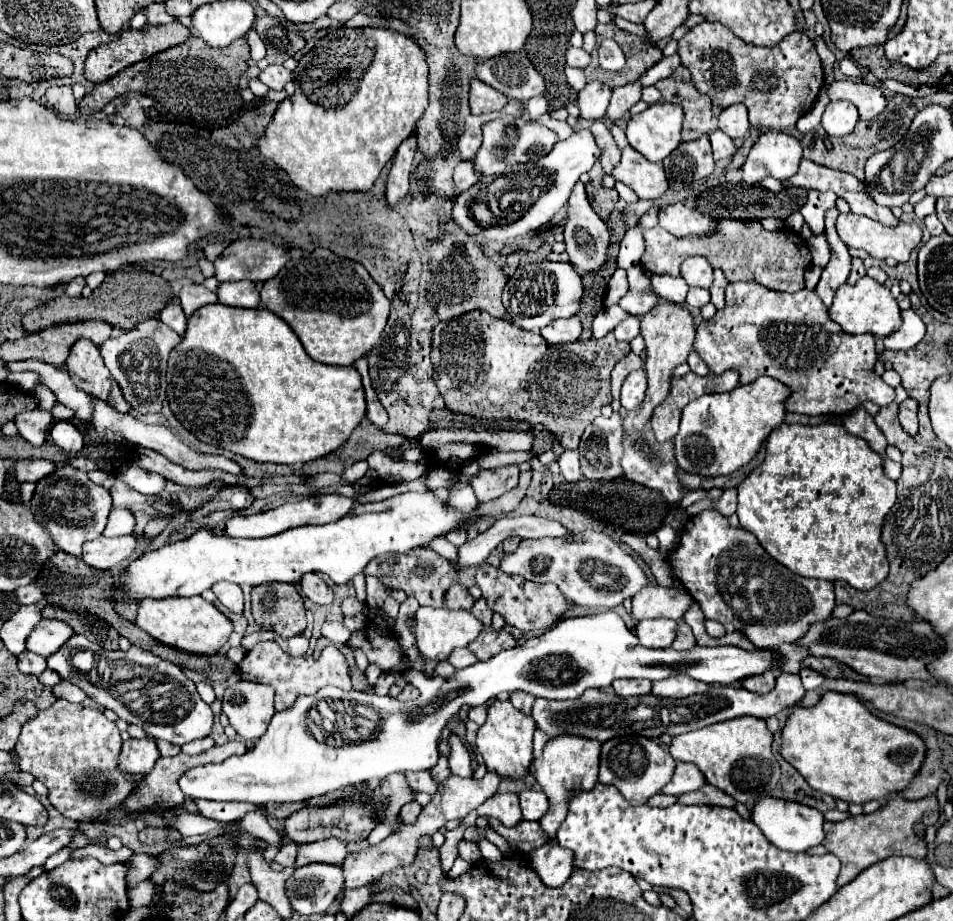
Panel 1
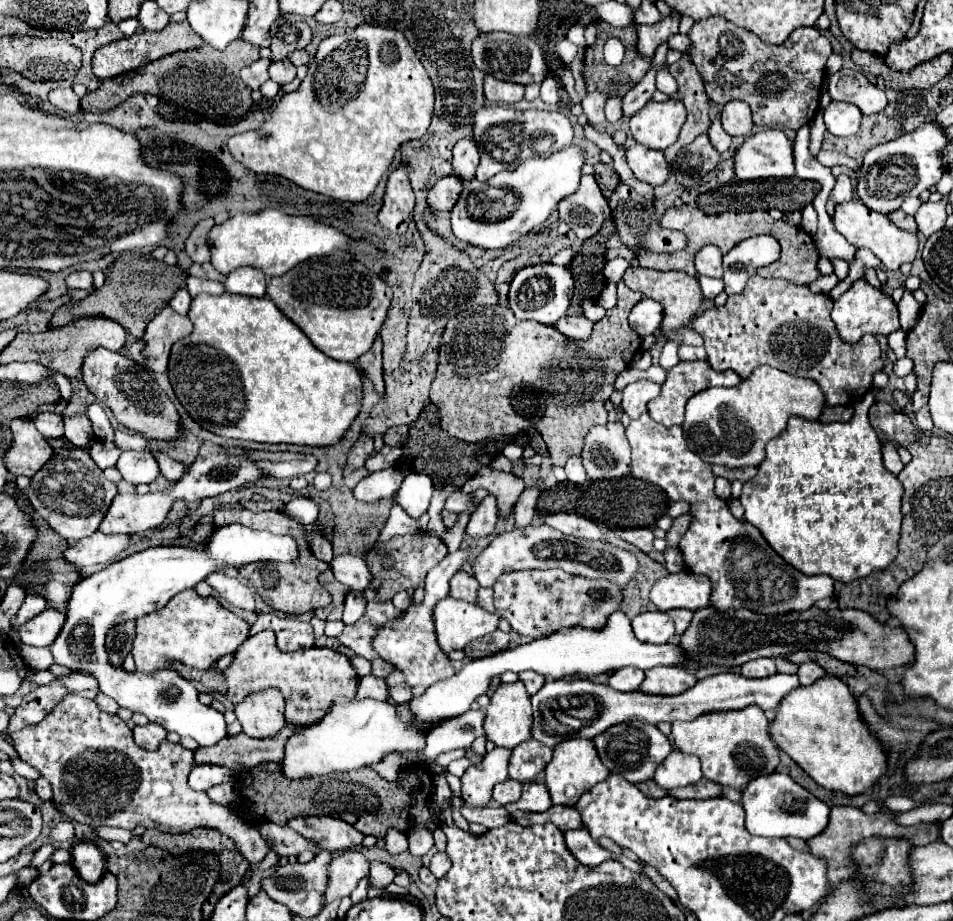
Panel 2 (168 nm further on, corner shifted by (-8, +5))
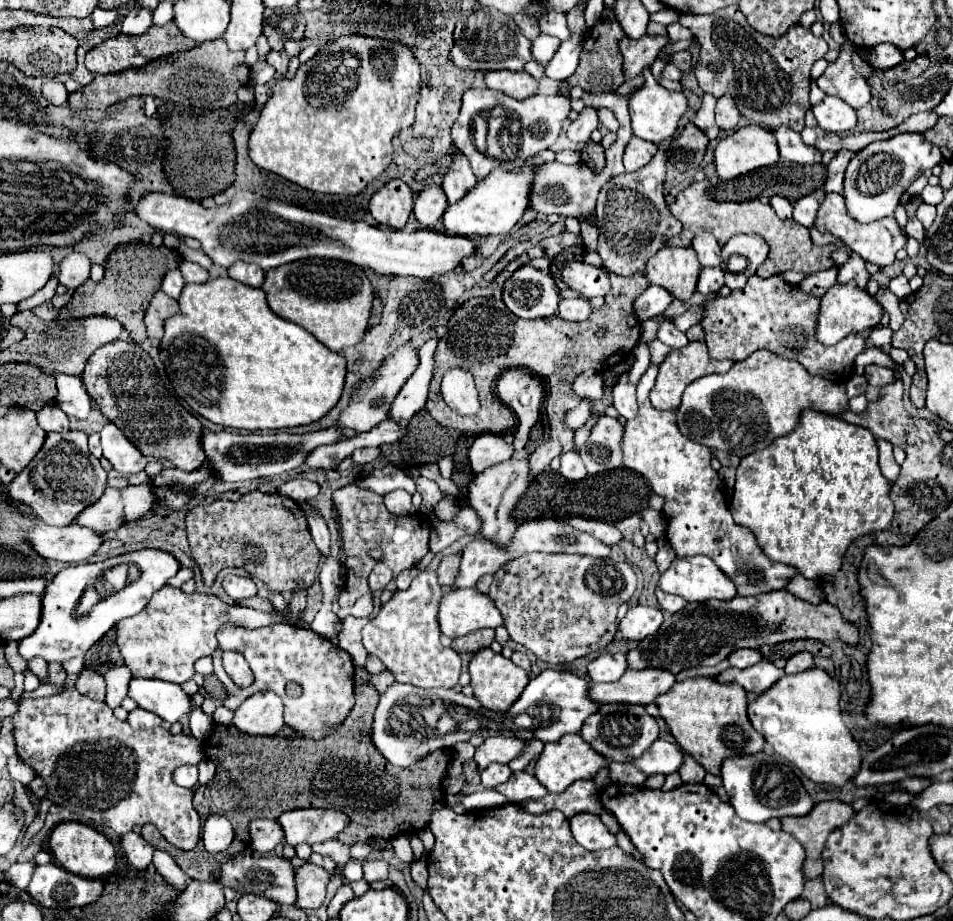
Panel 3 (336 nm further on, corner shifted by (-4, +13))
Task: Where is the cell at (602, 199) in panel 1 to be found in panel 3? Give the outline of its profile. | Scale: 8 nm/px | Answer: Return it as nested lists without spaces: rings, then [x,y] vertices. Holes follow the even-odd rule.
[[[588,142],[582,152],[584,152],[582,158],[592,166],[594,172],[600,172],[604,168],[604,148],[602,148],[602,144]]]

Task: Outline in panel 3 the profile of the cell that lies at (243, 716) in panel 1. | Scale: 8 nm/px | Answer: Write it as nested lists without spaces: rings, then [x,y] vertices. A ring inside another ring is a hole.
[[[258,692],[246,698],[236,714],[232,724],[246,732],[248,736],[272,736],[278,734],[284,726],[282,720],[282,700],[274,692]]]

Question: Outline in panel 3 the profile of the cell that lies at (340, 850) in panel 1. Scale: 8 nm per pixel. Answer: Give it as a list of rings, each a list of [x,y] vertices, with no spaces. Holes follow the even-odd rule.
[[[254,820],[250,822],[250,848],[256,852],[272,852],[280,844],[282,828],[276,820]]]

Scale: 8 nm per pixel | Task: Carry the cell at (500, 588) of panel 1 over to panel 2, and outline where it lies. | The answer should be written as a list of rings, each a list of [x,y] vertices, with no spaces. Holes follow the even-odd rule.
[[[520,570],[498,576],[494,584],[494,606],[498,616],[506,618],[522,636],[542,638],[560,628],[582,624],[586,628],[602,628],[608,614],[622,604],[622,590],[608,580],[588,580],[570,576],[562,570]]]

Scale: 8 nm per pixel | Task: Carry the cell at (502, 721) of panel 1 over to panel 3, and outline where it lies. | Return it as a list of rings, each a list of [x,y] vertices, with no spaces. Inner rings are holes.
[[[484,648],[468,664],[470,686],[476,700],[490,710],[506,710],[526,688],[528,674],[510,658]]]

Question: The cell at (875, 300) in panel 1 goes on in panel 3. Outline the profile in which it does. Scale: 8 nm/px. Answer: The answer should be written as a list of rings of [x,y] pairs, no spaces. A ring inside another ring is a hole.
[[[854,282],[836,284],[836,286],[832,286],[832,288],[820,298],[816,340],[820,340],[820,344],[832,346],[832,344],[840,342],[844,336],[852,334],[852,332],[864,332],[864,330],[876,326],[880,320],[882,320],[882,308],[880,308],[880,304],[878,304],[868,292],[856,288]]]

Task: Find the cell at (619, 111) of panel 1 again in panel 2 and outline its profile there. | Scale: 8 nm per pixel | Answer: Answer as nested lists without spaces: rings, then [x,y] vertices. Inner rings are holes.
[[[612,96],[608,102],[606,102],[606,120],[608,122],[618,122],[620,118],[622,118],[624,114],[622,114],[622,98],[620,96]]]

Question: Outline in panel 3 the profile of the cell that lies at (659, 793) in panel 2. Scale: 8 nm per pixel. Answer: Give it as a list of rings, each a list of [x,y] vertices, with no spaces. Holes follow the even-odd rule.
[[[610,762],[610,778],[614,784],[632,784],[632,786],[644,786],[646,776],[640,772],[636,766],[620,764],[620,762]]]

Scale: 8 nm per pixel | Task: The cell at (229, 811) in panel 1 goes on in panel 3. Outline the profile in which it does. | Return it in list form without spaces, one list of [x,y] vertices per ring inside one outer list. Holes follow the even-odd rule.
[[[202,758],[202,760],[200,760],[198,770],[200,770],[200,784],[210,782],[210,780],[214,778],[214,774],[216,774],[216,766],[214,766],[214,762],[208,760],[208,758]]]

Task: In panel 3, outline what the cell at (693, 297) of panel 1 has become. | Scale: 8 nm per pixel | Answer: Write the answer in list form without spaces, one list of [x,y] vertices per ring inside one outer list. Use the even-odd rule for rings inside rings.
[[[702,268],[698,278],[698,292],[704,296],[714,296],[724,286],[724,272],[722,268]]]

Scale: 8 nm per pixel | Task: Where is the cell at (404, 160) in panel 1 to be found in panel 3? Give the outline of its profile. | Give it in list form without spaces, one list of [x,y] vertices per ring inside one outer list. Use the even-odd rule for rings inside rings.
[[[390,180],[382,190],[370,198],[370,214],[378,226],[388,226],[392,230],[402,230],[412,214],[412,192],[400,180]]]

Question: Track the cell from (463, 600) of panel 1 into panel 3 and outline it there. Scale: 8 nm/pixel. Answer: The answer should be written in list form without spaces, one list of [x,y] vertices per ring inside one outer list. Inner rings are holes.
[[[450,554],[450,556],[444,556],[436,574],[438,574],[438,582],[442,586],[450,586],[454,584],[456,576],[458,576],[458,566],[460,566],[460,554]]]

